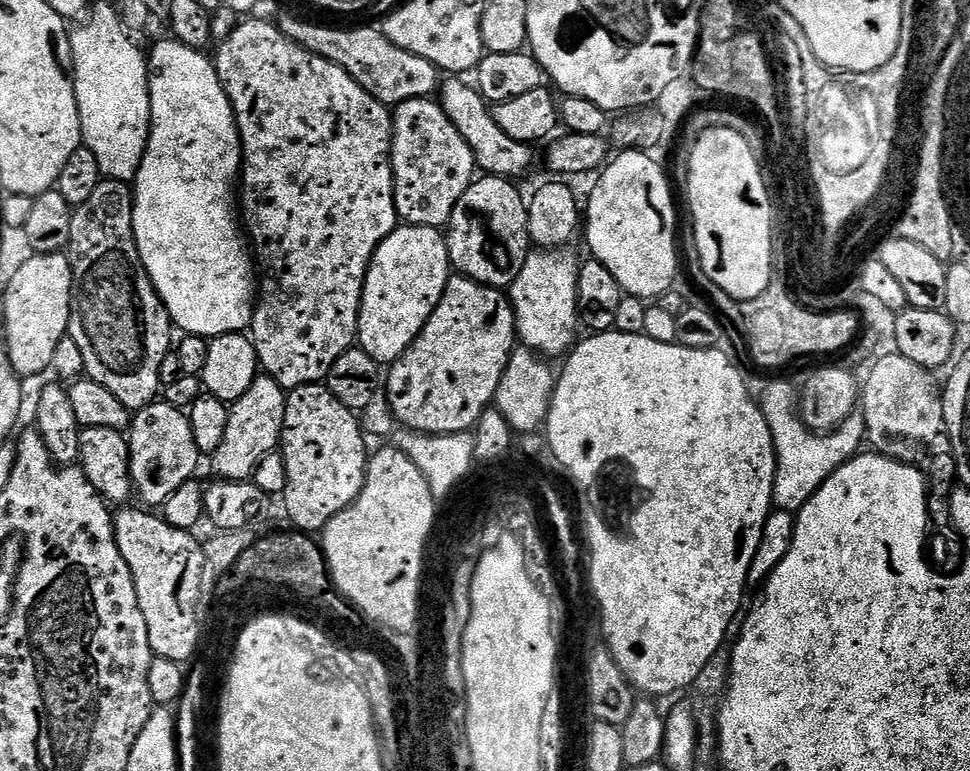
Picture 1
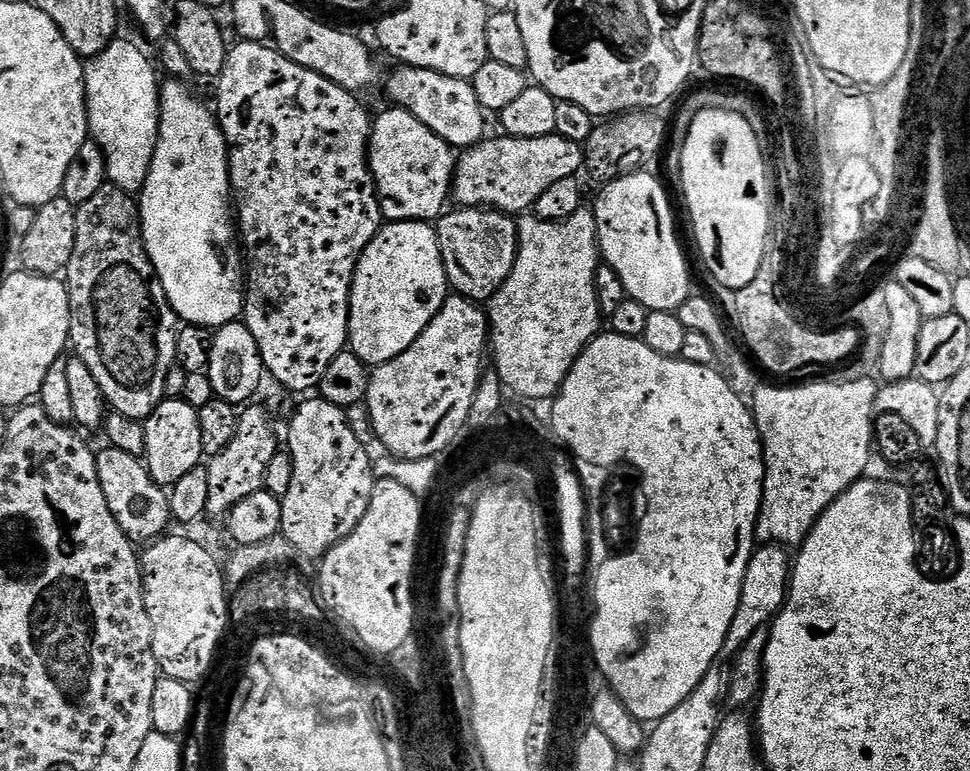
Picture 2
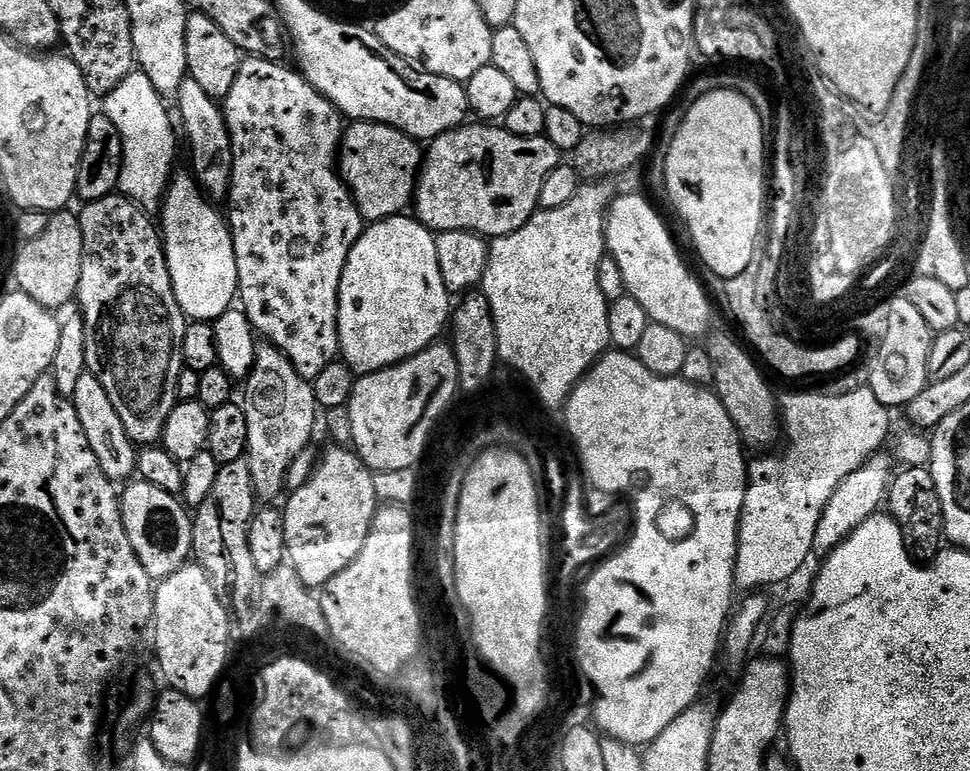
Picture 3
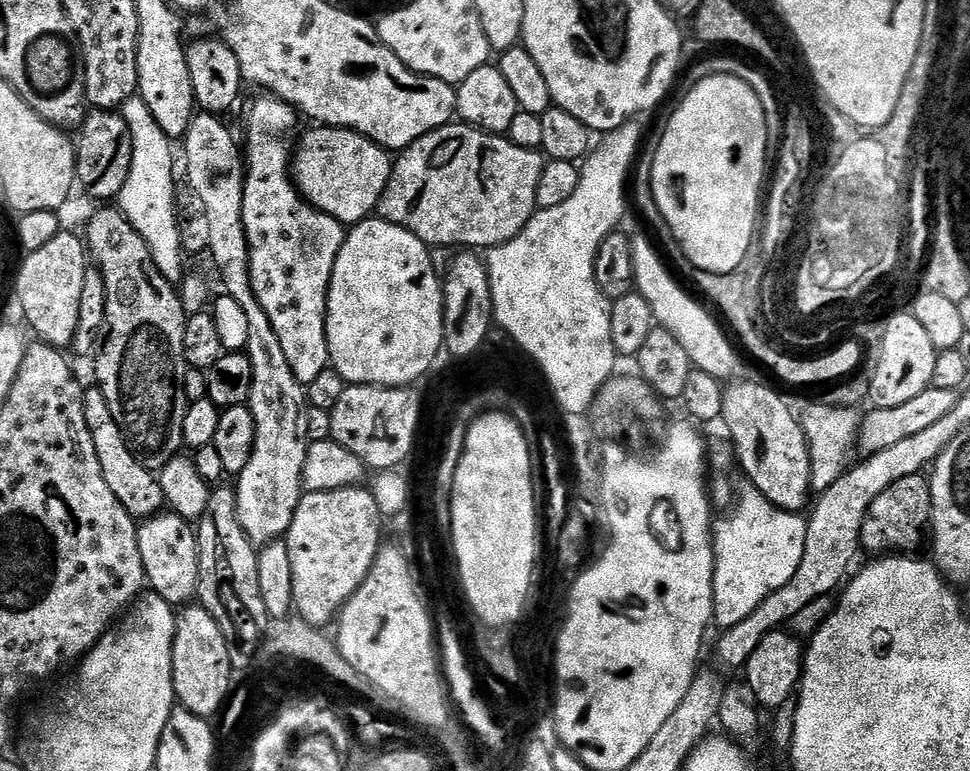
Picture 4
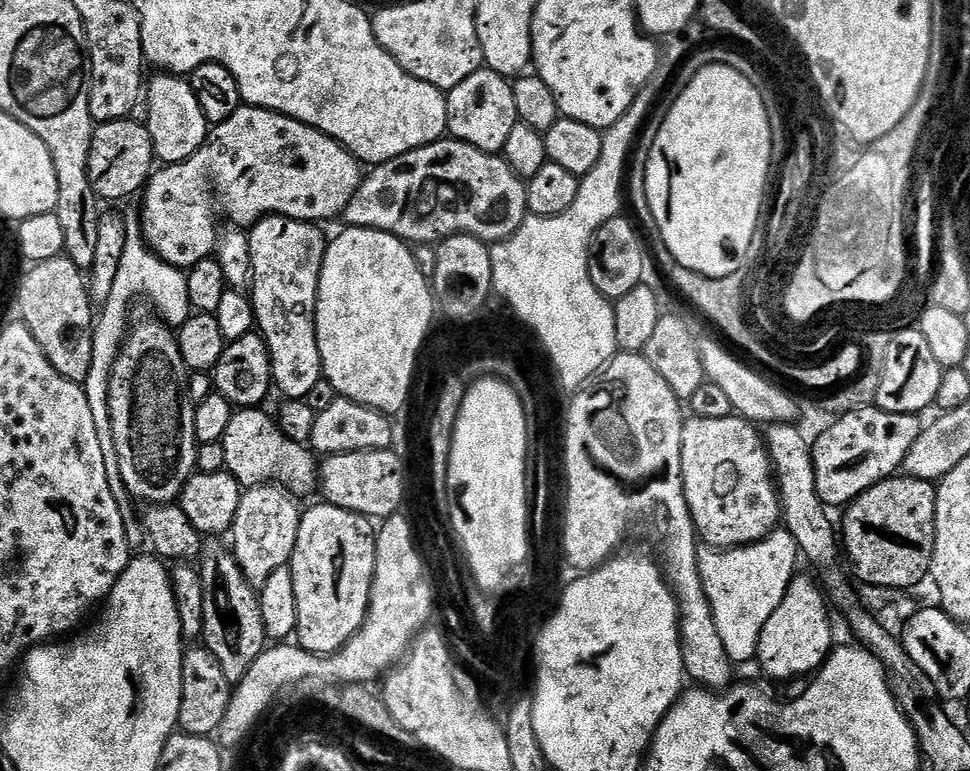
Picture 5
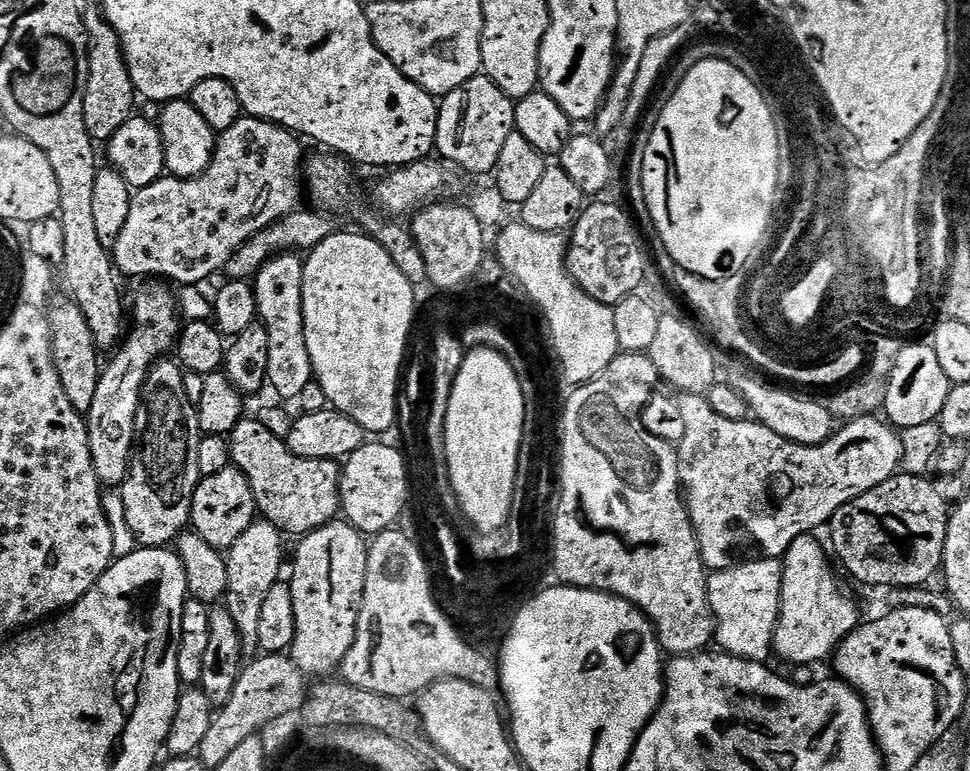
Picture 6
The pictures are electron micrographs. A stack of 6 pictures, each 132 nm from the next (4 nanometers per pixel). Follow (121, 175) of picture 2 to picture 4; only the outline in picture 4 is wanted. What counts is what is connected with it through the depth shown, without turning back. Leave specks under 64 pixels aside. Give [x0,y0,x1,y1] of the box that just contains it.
[118,102,186,282]

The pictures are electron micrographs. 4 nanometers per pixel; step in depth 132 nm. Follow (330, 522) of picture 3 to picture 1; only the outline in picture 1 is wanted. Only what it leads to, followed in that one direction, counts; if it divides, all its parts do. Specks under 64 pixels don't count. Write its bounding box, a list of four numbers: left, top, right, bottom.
[282,383,370,534]

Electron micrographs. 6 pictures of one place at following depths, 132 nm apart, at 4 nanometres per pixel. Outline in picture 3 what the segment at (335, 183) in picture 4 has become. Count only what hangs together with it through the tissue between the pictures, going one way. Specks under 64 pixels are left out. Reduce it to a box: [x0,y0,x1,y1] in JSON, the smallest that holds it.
[338,120,424,221]

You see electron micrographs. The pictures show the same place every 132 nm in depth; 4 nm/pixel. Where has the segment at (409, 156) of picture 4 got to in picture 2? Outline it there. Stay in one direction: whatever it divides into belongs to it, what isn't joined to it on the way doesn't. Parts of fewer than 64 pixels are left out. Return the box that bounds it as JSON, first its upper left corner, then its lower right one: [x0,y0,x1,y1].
[450,135,584,214]

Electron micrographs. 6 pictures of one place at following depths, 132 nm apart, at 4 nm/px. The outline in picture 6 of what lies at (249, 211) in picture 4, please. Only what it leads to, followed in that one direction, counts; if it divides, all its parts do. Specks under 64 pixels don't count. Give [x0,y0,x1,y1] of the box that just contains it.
[254,254,314,401]

